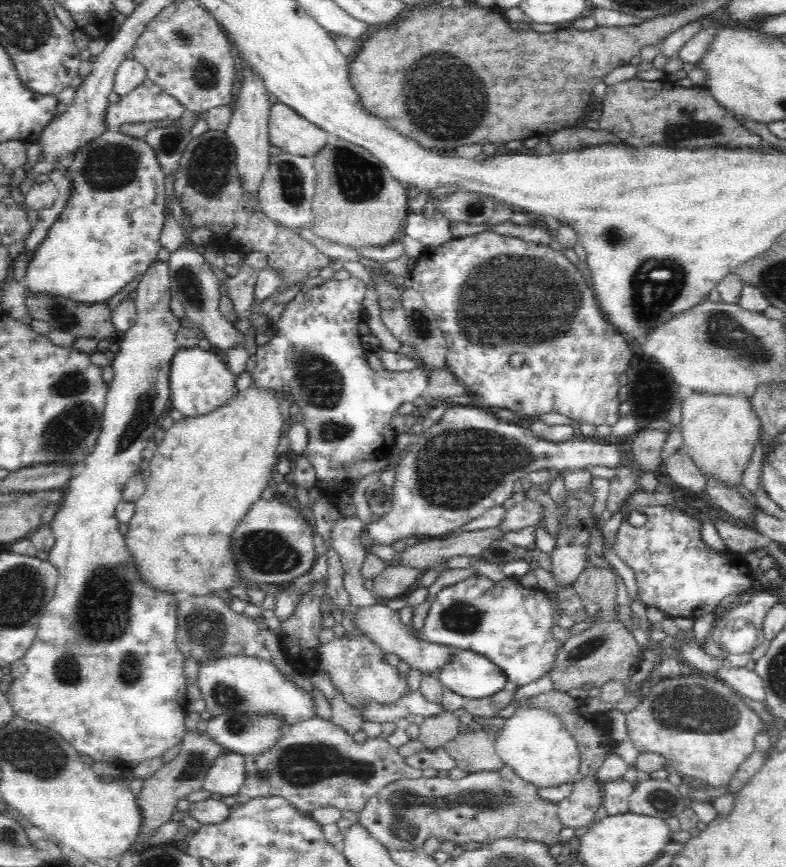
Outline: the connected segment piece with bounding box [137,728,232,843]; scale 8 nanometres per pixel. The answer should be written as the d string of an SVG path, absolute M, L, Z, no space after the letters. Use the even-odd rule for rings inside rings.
M186 728L186 736L183 736L179 744L178 755L169 762L162 764L150 778L143 782L141 793L137 798L137 803L142 810L142 815L144 815L144 826L142 826L142 834L138 838L138 843L146 843L153 833L162 827L162 824L166 825L170 822L170 816L176 811L178 800L186 798L190 792L202 789L211 764L214 764L219 756L224 756L230 752L232 750L216 744L207 732L198 731L196 728Z

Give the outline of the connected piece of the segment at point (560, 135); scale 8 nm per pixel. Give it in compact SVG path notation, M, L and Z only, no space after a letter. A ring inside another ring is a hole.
M586 128L560 129L550 133L550 148L554 152L568 152L570 148L583 149L594 145L620 145L622 141L610 132L602 129L592 130Z

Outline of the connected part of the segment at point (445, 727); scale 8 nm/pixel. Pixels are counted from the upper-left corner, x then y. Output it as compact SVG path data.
M444 711L442 714L424 719L417 739L428 751L442 749L458 734L460 724L458 716L451 711Z

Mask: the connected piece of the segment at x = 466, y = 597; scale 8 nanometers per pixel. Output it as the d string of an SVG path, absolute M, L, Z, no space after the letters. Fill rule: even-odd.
M478 574L434 595L421 636L434 644L449 644L484 655L502 669L507 682L524 686L554 666L559 643L551 632L555 624L552 614L550 599L542 590L528 589L515 578L494 582Z

